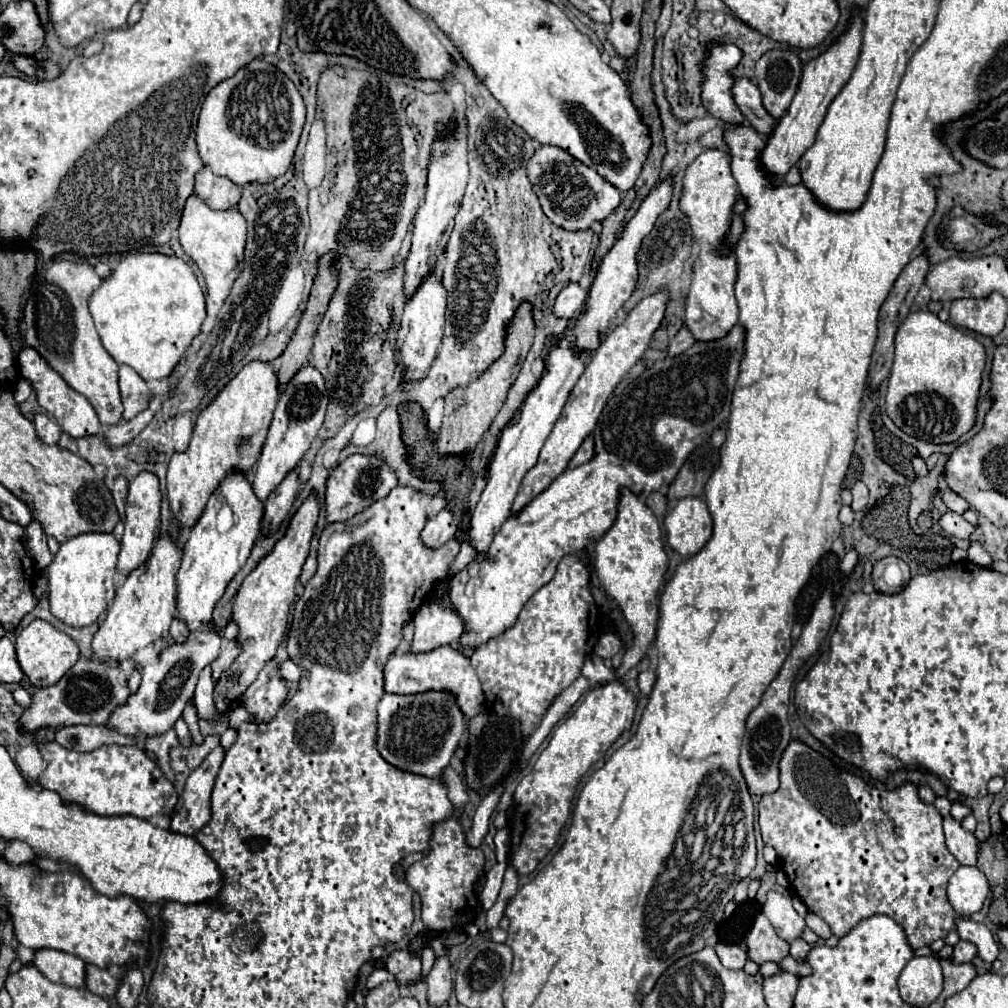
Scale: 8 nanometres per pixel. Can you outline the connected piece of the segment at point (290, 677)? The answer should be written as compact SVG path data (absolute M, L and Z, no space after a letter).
M287 659L287 661L281 665L281 675L283 675L287 681L295 681L295 683L301 681L301 669L299 669L299 665L293 663L291 659Z

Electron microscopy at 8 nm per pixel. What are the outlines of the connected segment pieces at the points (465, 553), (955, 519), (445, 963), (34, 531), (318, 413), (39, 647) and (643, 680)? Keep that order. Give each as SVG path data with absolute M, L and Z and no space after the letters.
M463 541L463 543L461 543L461 551L459 551L457 559L451 563L451 573L461 571L469 561L473 561L473 559L475 559L475 553L477 553L477 549L475 549L469 541Z
M947 511L947 513L939 519L939 523L941 523L941 527L943 527L949 535L953 535L953 537L957 537L957 539L969 539L971 533L975 531L975 525L967 523L967 521L963 519L963 515L953 513L953 511Z
M447 953L435 959L433 969L425 977L425 983L427 983L427 997L431 1005L439 1007L451 997L453 979L451 979L451 963L449 963Z
M31 521L25 529L25 547L29 551L29 557L37 563L39 569L45 569L51 563L53 555L47 549L47 535L43 533L37 521Z
M307 365L301 367L295 377L287 383L287 387L281 391L259 463L257 463L257 471L253 475L253 491L257 491L257 497L261 501L265 501L271 491L281 483L281 479L297 467L299 459L305 455L305 451L309 449L311 441L315 439L317 431L323 425L325 419L325 411L329 405L329 391L325 387L325 377L319 373L317 367Z
M35 619L33 623L29 623L15 641L17 647L17 661L23 669L23 673L29 677L29 681L35 687L49 687L55 685L79 659L79 651L77 651L77 643L73 643L73 639L63 633L57 631L53 625L45 623L43 619Z
M647 669L647 671L643 671L643 673L639 673L639 677L637 677L637 683L639 683L639 689L641 689L641 693L645 693L645 695L649 695L651 691L653 691L653 685L655 685L655 673L651 671L651 669Z

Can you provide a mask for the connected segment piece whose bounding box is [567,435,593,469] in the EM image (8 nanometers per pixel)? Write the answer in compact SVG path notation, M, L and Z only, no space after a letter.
M587 435L585 441L581 443L581 447L577 449L577 453L573 455L573 459L569 461L567 469L575 469L575 467L579 467L581 463L587 463L591 457L593 457L593 435Z

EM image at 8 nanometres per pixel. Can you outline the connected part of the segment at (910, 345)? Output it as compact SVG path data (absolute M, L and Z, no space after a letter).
M931 311L911 313L895 335L895 361L887 387L887 415L907 435L933 443L953 443L973 429L977 419L977 401L985 369L983 345L953 327L939 321Z

